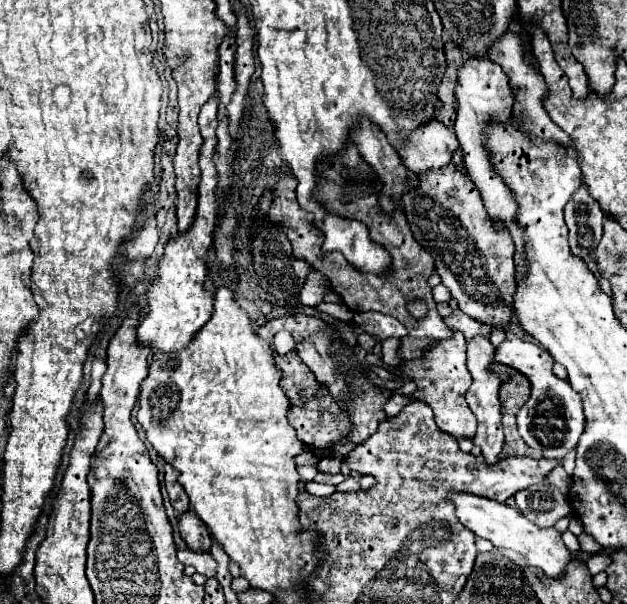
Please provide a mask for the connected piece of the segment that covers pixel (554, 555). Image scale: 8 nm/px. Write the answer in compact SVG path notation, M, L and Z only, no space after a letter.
M449 494L447 500L453 502L455 514L467 530L471 530L475 536L489 540L497 548L509 548L509 550L523 554L533 566L541 568L551 578L561 576L563 570L567 568L567 562L573 558L573 554L565 548L561 534L555 528L543 530L543 528L535 526L531 520L527 520L523 514L519 514L517 508L513 508L509 504L493 502L489 498L475 496L475 494Z

